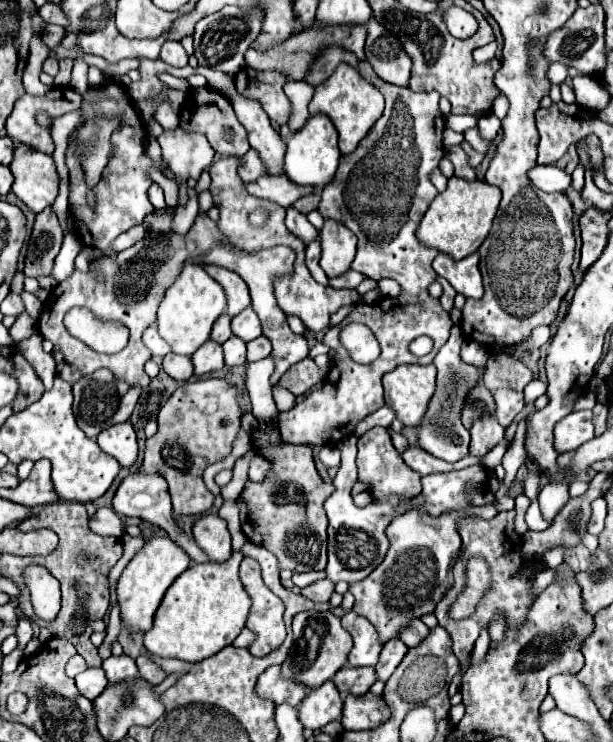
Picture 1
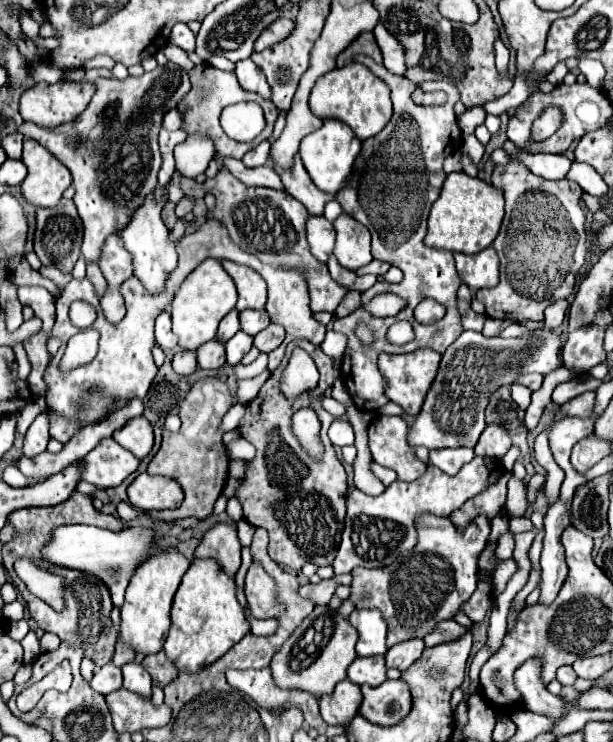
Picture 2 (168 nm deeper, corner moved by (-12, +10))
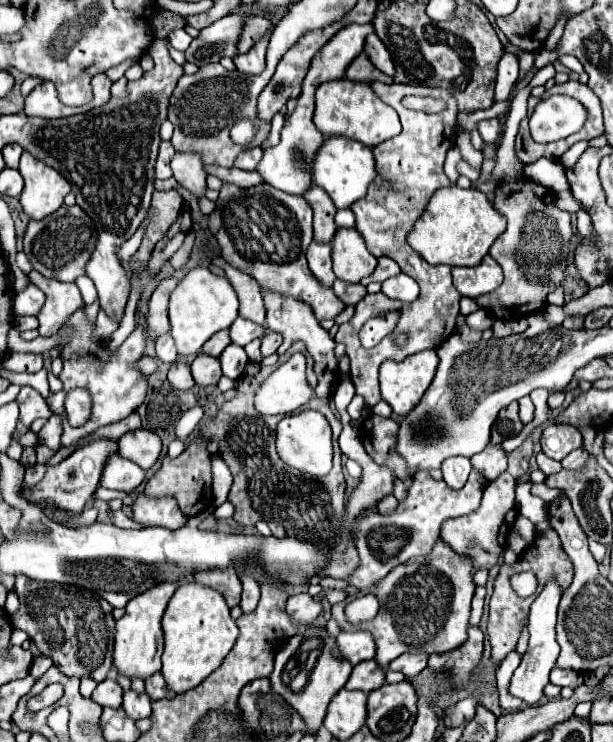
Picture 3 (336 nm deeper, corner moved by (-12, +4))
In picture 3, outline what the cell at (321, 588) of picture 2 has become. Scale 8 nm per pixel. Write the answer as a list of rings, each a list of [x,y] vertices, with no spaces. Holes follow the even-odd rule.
[[[294,594],[286,602],[286,612],[296,624],[310,626],[322,612],[322,604],[314,602],[310,594]]]

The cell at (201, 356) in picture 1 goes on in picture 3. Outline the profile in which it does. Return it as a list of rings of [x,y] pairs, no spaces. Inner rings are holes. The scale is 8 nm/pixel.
[[[198,354],[198,358],[192,362],[192,376],[198,386],[216,386],[222,378],[220,360],[208,354]]]

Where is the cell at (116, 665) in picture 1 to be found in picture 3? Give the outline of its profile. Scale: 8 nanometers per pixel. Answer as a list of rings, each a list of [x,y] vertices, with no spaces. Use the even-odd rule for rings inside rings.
[[[134,690],[126,692],[124,694],[124,702],[122,702],[122,708],[126,712],[126,716],[130,716],[132,720],[140,720],[140,718],[148,718],[150,716],[150,696],[144,692],[144,694],[138,694]]]

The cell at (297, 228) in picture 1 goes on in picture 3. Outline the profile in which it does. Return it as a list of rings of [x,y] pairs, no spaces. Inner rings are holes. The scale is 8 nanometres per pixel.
[[[312,242],[308,252],[306,252],[306,260],[308,266],[312,270],[312,274],[316,276],[316,280],[324,286],[332,286],[336,276],[332,272],[332,258],[330,258],[330,244],[316,244]]]

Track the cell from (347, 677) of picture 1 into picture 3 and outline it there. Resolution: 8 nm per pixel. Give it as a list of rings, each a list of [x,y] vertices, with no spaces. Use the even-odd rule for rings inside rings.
[[[366,660],[354,666],[348,682],[344,688],[348,690],[362,690],[362,692],[372,692],[384,684],[384,668],[380,668],[374,660]]]

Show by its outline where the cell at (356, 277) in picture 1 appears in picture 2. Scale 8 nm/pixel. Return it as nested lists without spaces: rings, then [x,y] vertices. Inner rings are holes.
[[[372,260],[370,264],[366,264],[366,266],[358,268],[358,270],[356,270],[356,274],[358,274],[358,276],[364,276],[364,274],[374,274],[374,276],[384,276],[384,274],[388,272],[388,268],[390,268],[390,264],[388,264],[388,262]]]

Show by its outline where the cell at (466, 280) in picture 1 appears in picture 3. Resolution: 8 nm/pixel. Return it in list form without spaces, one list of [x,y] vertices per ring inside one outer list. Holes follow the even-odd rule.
[[[486,254],[478,266],[452,268],[452,278],[456,290],[462,296],[478,298],[496,290],[502,284],[502,268],[492,260],[490,254]]]

